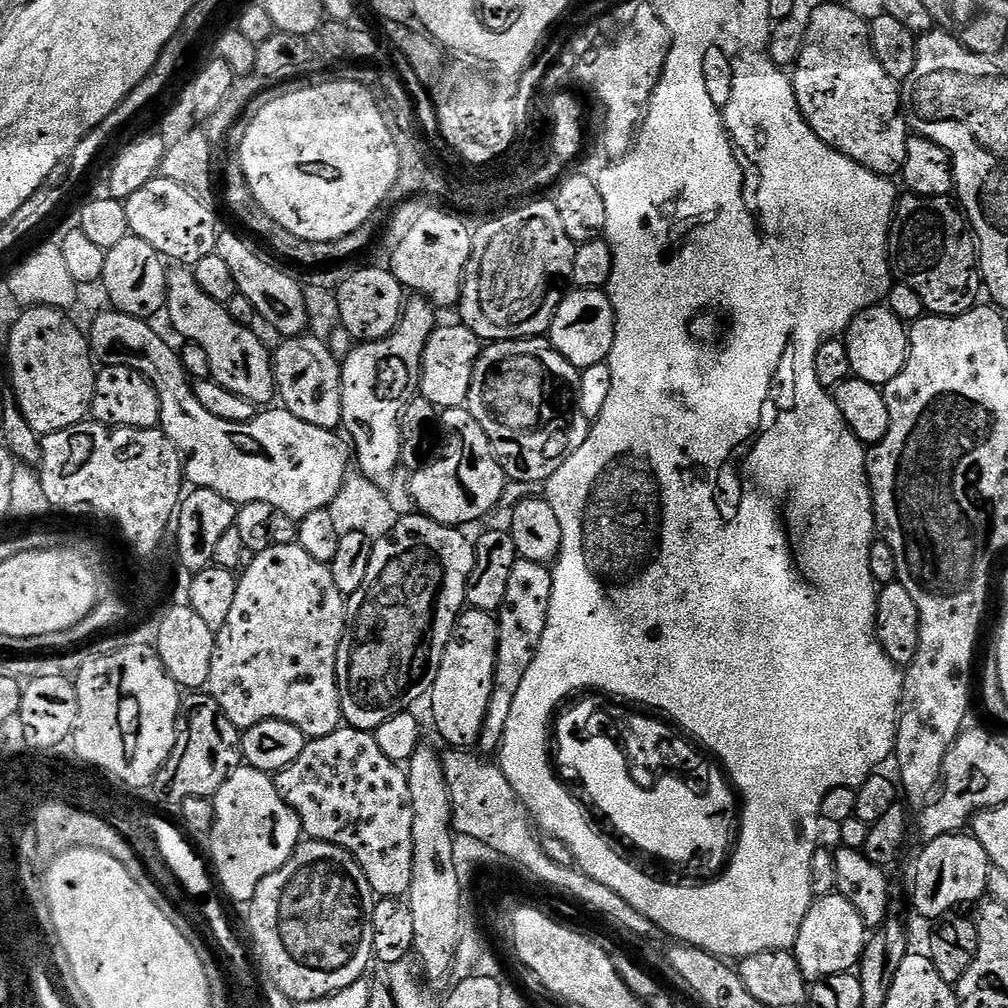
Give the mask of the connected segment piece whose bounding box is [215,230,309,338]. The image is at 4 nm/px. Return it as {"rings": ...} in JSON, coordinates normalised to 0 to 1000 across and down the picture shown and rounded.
{"rings":[[[226,228],[219,229],[214,241],[213,254],[224,260],[228,272],[232,272],[234,288],[244,296],[248,296],[255,314],[259,318],[263,317],[272,328],[279,329],[279,334],[301,333],[307,328],[306,302],[302,299],[304,290],[297,277],[293,278],[288,271],[281,270],[280,267],[273,266],[262,258],[257,258],[244,239],[237,238]]]}

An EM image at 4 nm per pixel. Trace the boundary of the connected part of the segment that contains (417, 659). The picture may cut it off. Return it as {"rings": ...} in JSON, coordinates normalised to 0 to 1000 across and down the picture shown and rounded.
{"rings":[[[401,510],[394,515],[389,526],[369,541],[367,563],[359,581],[344,592],[345,612],[341,618],[339,637],[335,641],[333,672],[339,696],[341,718],[360,726],[372,727],[383,712],[396,706],[406,705],[416,690],[424,691],[430,677],[435,673],[435,661],[446,629],[452,624],[453,608],[440,603],[437,616],[429,624],[429,614],[433,611],[433,598],[437,594],[445,595],[452,605],[462,599],[462,581],[466,565],[470,565],[469,537],[459,532],[455,523],[436,520],[434,516],[420,510]]]}

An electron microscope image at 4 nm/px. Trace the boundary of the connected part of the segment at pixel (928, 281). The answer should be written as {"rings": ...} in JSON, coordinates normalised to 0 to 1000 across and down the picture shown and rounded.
{"rings":[[[904,192],[892,195],[885,222],[881,225],[881,260],[886,275],[892,281],[903,284],[903,288],[908,288],[924,313],[953,313],[969,301],[968,286],[964,281],[970,278],[970,243],[955,209],[941,195]]]}

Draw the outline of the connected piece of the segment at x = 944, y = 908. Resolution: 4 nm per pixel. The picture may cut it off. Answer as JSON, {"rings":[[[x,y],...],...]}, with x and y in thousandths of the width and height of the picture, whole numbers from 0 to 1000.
{"rings":[[[955,824],[944,825],[941,829],[920,834],[916,839],[918,841],[914,843],[913,850],[909,853],[909,870],[905,873],[905,897],[909,900],[911,908],[929,915],[933,910],[949,904],[953,900],[951,897],[964,899],[977,892],[982,858],[978,843],[974,843],[974,835],[970,835],[967,829],[957,827]]]}

